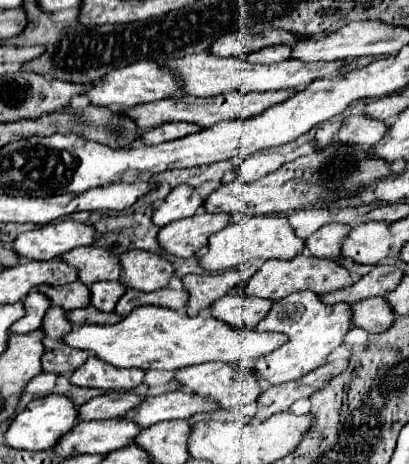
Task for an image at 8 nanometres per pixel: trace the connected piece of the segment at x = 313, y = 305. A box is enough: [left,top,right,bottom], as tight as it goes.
[253,290,353,384]

